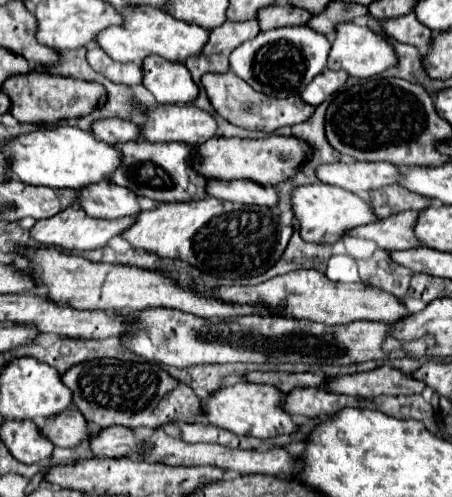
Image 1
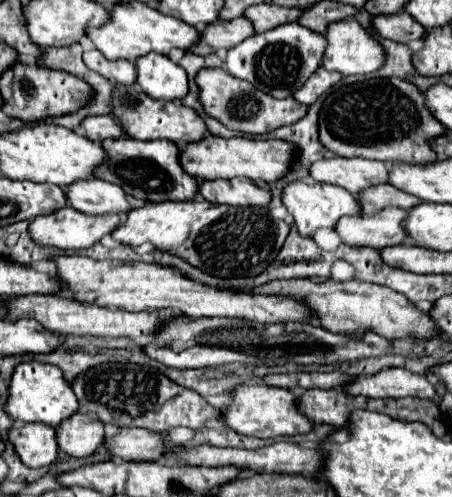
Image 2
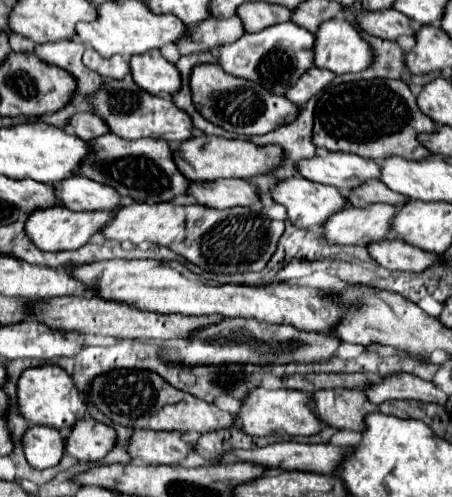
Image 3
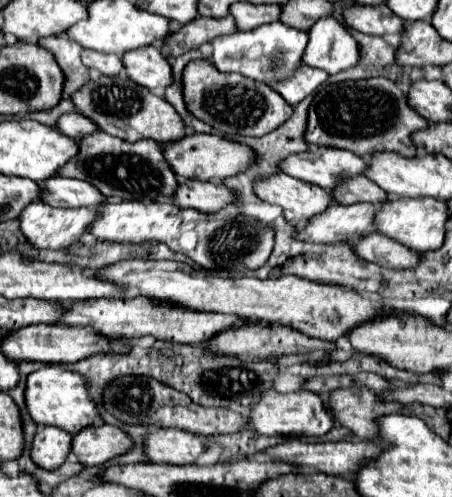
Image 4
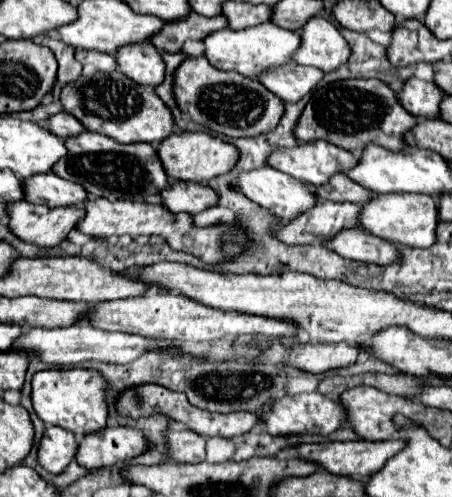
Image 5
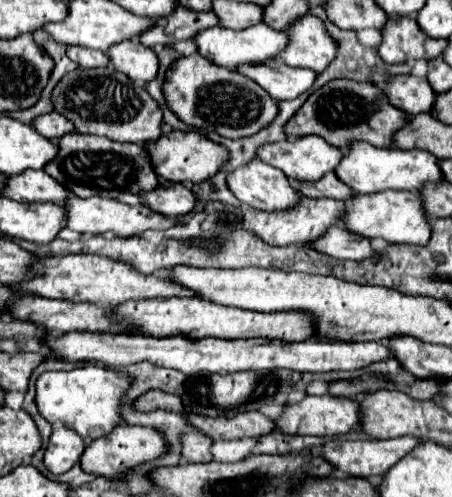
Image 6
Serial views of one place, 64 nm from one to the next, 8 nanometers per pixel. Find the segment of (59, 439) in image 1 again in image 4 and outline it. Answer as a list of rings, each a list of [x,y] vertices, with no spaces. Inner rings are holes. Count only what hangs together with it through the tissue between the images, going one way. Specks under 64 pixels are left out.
[[[102,424],[80,430],[72,438],[72,452],[84,466],[100,466],[114,456],[124,454],[132,446],[128,434],[118,426]]]

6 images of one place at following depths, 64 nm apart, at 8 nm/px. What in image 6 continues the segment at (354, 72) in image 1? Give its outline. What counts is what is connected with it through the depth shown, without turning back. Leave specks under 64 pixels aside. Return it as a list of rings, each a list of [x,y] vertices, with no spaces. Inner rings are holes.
[[[312,14],[302,16],[286,32],[290,44],[278,54],[278,58],[286,64],[324,72],[324,68],[328,68],[328,64],[336,58],[338,44],[320,18]]]

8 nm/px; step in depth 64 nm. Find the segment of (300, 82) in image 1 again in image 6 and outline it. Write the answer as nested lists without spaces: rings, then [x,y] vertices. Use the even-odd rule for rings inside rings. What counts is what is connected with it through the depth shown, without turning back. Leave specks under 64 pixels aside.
[[[256,24],[256,26],[250,26],[246,30],[230,30],[230,28],[208,28],[208,30],[202,30],[196,38],[196,44],[198,44],[198,52],[218,64],[218,66],[224,66],[228,70],[236,70],[240,64],[262,64],[266,60],[272,60],[278,56],[278,52],[282,52],[286,46],[288,46],[288,34],[286,32],[278,32],[278,30],[272,30],[272,28],[266,28],[266,24]]]

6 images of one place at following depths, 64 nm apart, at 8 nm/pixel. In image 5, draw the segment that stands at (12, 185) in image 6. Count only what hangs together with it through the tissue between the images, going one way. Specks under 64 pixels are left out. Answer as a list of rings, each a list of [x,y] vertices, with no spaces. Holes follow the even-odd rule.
[[[48,172],[24,180],[24,198],[34,204],[44,206],[82,206],[88,200],[88,192],[80,184],[62,180],[60,176]]]

